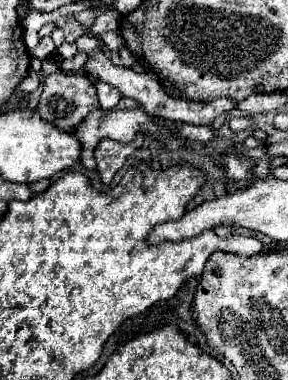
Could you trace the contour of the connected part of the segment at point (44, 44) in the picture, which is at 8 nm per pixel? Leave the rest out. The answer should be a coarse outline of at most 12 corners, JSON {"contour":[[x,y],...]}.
{"contour":[[42,37],[32,55],[48,59],[56,49],[50,37]]}

